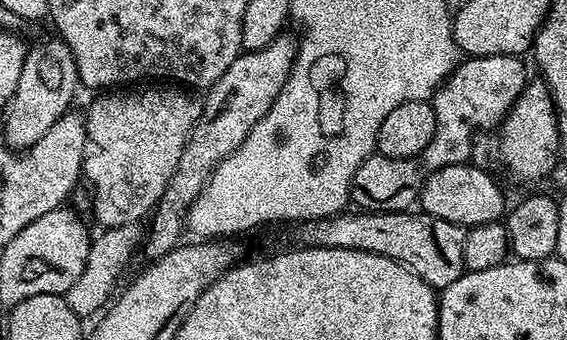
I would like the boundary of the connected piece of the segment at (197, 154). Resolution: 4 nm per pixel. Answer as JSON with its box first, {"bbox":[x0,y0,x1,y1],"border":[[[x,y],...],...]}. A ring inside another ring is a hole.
{"bbox":[142,34,298,258],"border":[[[281,34],[270,42],[270,46],[262,46],[262,50],[253,52],[241,51],[240,57],[207,89],[203,97],[203,108],[200,120],[192,128],[185,149],[178,159],[177,168],[170,178],[168,189],[162,194],[154,211],[151,213],[152,225],[146,228],[146,239],[142,244],[142,252],[148,258],[164,256],[171,248],[181,243],[186,232],[186,217],[189,206],[198,198],[201,190],[208,185],[208,179],[214,170],[242,142],[246,142],[246,134],[254,130],[256,123],[270,110],[274,98],[286,86],[296,61],[298,40],[295,35]]]}

